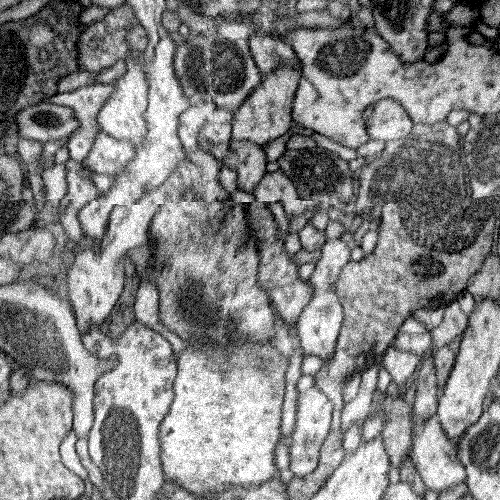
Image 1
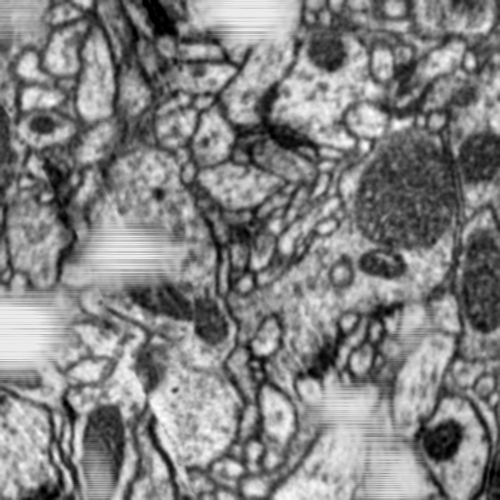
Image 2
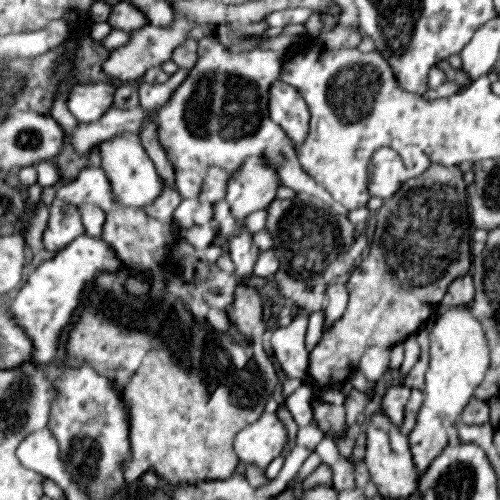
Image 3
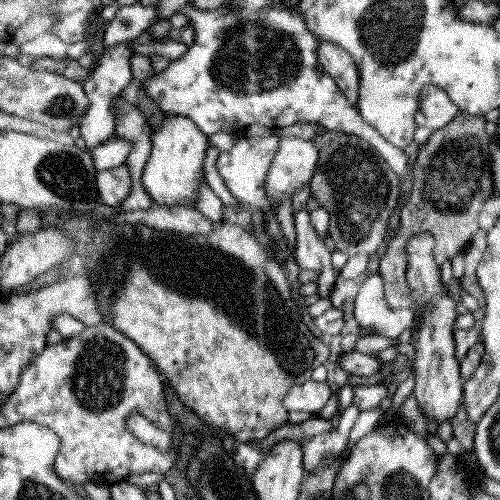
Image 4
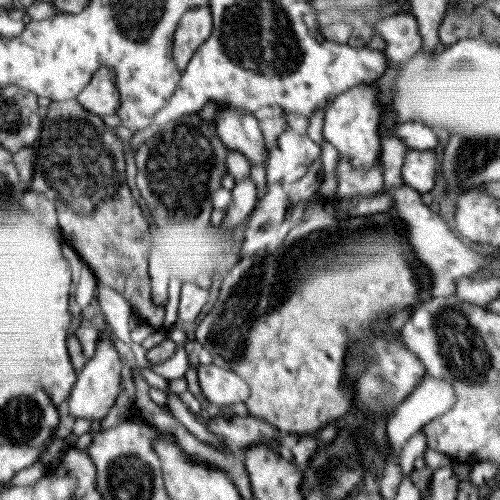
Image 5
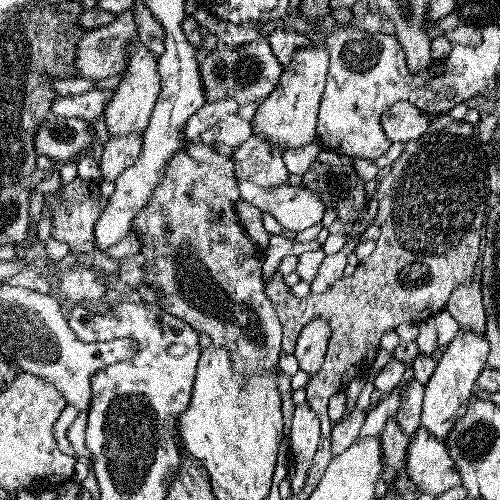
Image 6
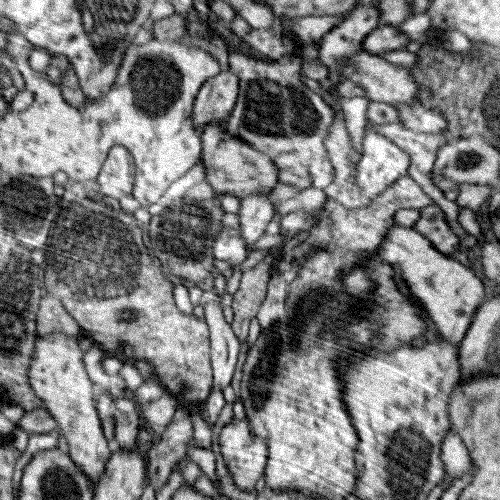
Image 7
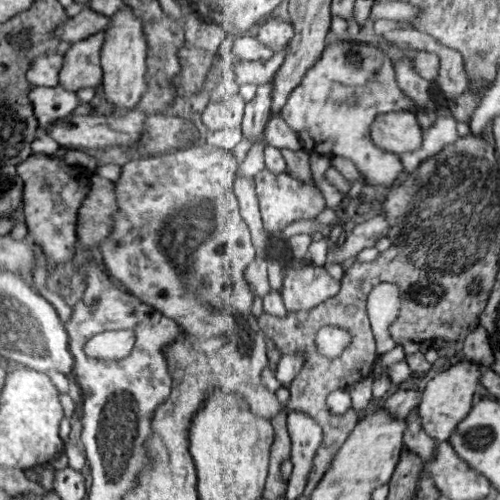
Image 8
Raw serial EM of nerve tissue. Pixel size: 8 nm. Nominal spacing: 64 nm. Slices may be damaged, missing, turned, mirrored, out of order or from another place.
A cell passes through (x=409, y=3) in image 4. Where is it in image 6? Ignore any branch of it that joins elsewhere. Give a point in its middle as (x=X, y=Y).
(x=367, y=76)

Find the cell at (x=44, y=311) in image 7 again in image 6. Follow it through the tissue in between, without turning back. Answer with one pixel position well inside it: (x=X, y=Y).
(x=466, y=306)

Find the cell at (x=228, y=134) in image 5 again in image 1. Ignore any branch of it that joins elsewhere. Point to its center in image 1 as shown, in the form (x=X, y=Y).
(x=264, y=119)

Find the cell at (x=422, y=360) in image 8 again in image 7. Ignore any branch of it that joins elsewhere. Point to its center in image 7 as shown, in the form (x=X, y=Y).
(x=104, y=405)

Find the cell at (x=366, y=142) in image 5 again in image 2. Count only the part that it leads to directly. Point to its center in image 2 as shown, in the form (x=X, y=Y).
(x=98, y=89)

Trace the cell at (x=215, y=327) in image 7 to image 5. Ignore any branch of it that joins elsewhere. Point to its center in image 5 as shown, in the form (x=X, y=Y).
(x=191, y=301)

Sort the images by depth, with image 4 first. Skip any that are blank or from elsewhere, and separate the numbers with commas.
4, 5, 3, 7, 1, 6, 2, 8

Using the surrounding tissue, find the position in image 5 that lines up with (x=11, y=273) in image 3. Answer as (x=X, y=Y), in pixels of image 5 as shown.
(x=463, y=221)

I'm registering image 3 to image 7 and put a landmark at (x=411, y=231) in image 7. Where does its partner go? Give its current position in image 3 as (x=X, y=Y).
(x=88, y=231)

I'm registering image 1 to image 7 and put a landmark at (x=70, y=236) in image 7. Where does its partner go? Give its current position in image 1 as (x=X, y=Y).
(x=442, y=183)

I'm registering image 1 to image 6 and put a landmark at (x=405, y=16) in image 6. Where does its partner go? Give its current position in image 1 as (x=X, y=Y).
(x=395, y=19)

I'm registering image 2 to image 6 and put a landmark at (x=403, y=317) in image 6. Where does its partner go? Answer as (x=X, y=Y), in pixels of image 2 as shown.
(x=363, y=300)

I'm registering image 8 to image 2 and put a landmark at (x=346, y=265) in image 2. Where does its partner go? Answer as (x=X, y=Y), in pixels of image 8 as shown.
(x=384, y=297)

